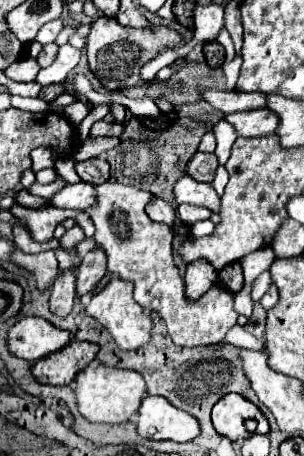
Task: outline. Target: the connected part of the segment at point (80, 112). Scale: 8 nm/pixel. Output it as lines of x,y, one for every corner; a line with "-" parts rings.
78,100
65,108
64,115
74,126
77,126
90,111
91,108
88,104

